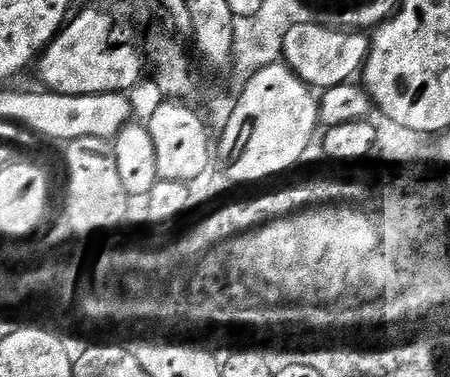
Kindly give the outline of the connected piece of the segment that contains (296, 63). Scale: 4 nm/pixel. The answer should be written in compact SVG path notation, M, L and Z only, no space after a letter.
M310 22L285 29L283 64L287 65L297 77L316 91L325 91L353 80L356 73L363 70L368 59L369 38L357 31L341 31L339 28L327 29L323 23Z

